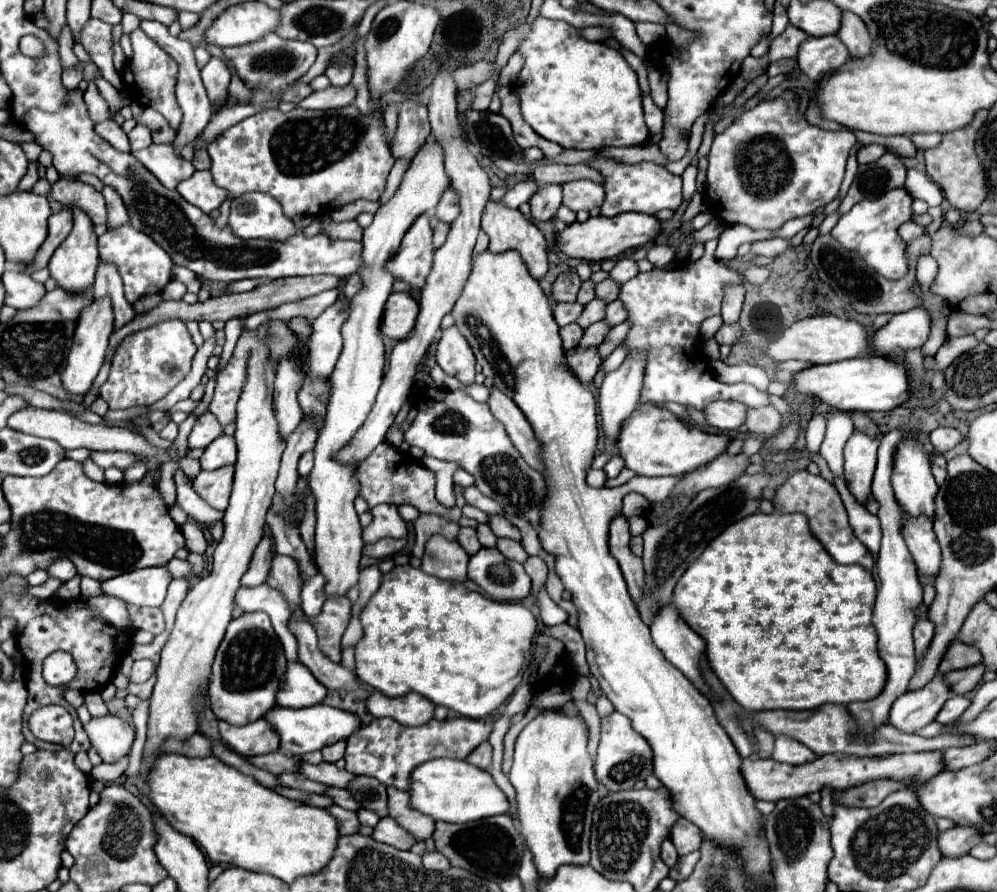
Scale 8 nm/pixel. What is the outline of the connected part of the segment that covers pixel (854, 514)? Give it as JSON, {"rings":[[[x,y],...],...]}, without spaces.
{"rings":[[[833,475],[833,483],[837,487],[837,491],[841,493],[841,499],[847,507],[849,513],[849,523],[853,527],[853,533],[859,541],[863,541],[863,545],[877,555],[879,553],[879,543],[881,543],[881,527],[879,527],[879,519],[875,519],[873,513],[869,513],[865,507],[859,507],[853,499],[853,495],[847,491],[847,485],[841,477]]]}

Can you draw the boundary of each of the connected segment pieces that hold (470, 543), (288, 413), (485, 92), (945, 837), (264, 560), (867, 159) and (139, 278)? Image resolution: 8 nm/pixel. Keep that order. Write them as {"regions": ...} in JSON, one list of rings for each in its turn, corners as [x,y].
{"regions":[[[[461,527],[457,539],[459,539],[459,545],[467,551],[467,555],[475,555],[481,549],[481,543],[479,543],[473,527]]],[[[283,359],[277,367],[275,375],[275,393],[273,393],[273,409],[275,419],[279,423],[279,435],[283,441],[295,431],[301,423],[303,413],[297,403],[297,389],[303,381],[303,375],[293,359]]],[[[489,79],[485,83],[481,83],[475,91],[475,101],[473,101],[473,109],[475,111],[487,111],[489,103],[491,103],[491,97],[495,93],[495,87],[497,87],[497,79]]],[[[951,827],[939,835],[939,851],[943,857],[963,857],[981,841],[981,833],[973,827]]],[[[265,533],[263,539],[259,541],[255,553],[253,553],[253,559],[251,559],[249,569],[245,571],[245,575],[241,579],[241,585],[255,587],[255,585],[265,583],[271,559],[273,559],[273,539],[271,539],[269,533]]],[[[867,145],[867,147],[859,149],[857,161],[859,161],[859,163],[873,163],[873,161],[879,159],[883,153],[885,153],[883,145]]],[[[131,225],[107,229],[107,233],[99,237],[99,253],[105,263],[117,267],[125,285],[125,299],[129,303],[135,303],[141,295],[159,293],[171,281],[171,269],[173,269],[171,257],[151,237],[143,235]]]]}

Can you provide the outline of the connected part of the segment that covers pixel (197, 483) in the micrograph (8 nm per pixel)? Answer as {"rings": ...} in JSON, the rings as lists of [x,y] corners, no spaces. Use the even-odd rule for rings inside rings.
{"rings":[[[225,465],[225,467],[215,469],[215,471],[201,471],[193,479],[193,489],[213,509],[225,511],[227,505],[229,505],[231,489],[233,489],[233,475],[235,475],[233,465]]]}

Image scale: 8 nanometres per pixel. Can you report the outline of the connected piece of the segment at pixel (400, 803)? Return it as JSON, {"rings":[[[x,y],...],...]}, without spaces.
{"rings":[[[387,787],[389,793],[389,817],[393,817],[401,827],[411,831],[419,841],[425,841],[435,831],[435,819],[419,813],[411,807],[411,795],[395,787]]]}

